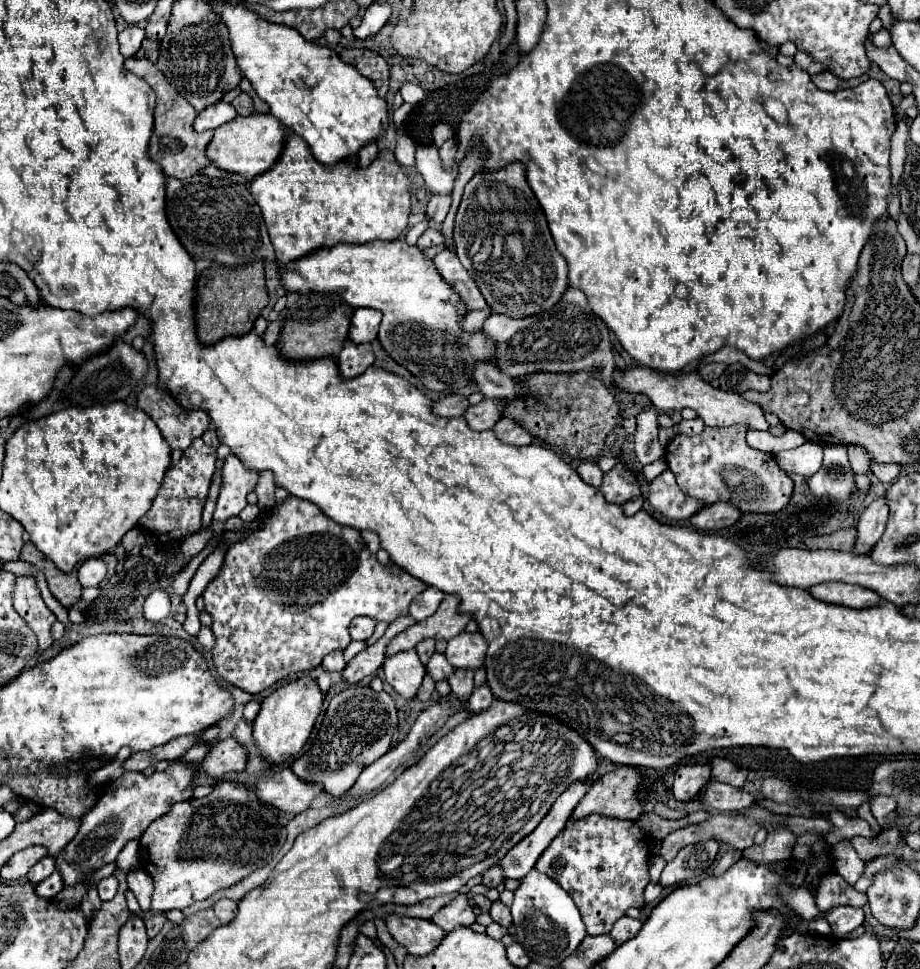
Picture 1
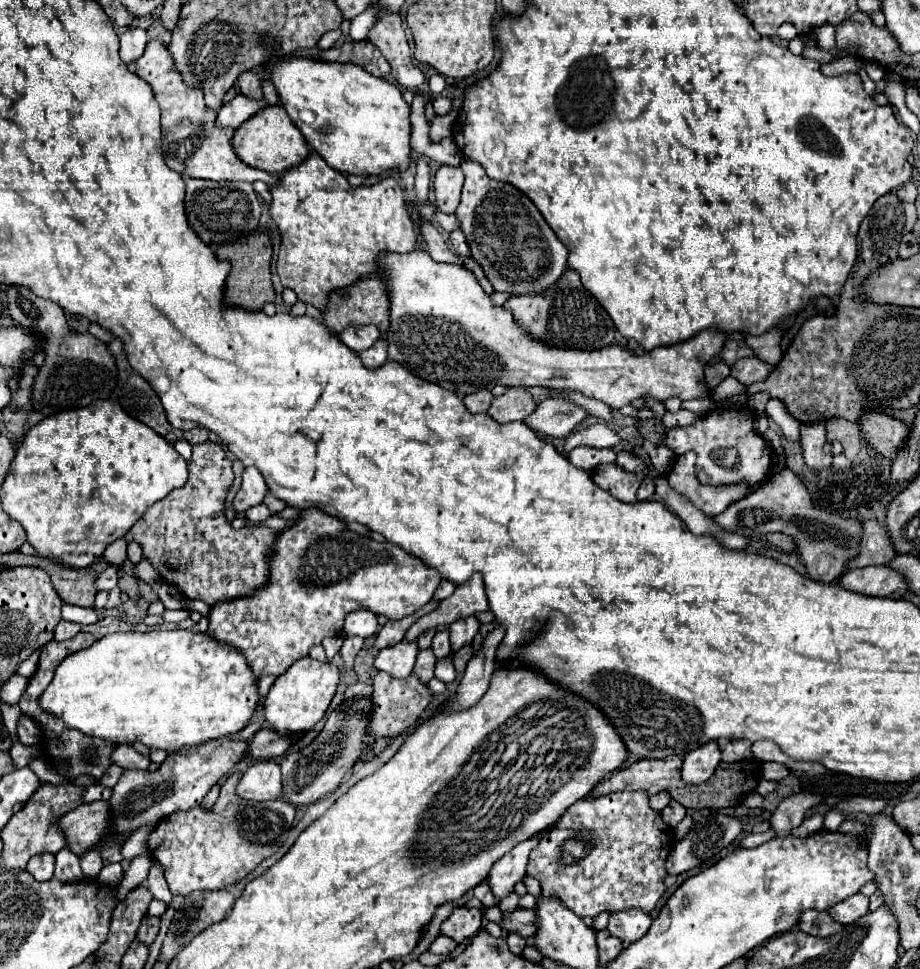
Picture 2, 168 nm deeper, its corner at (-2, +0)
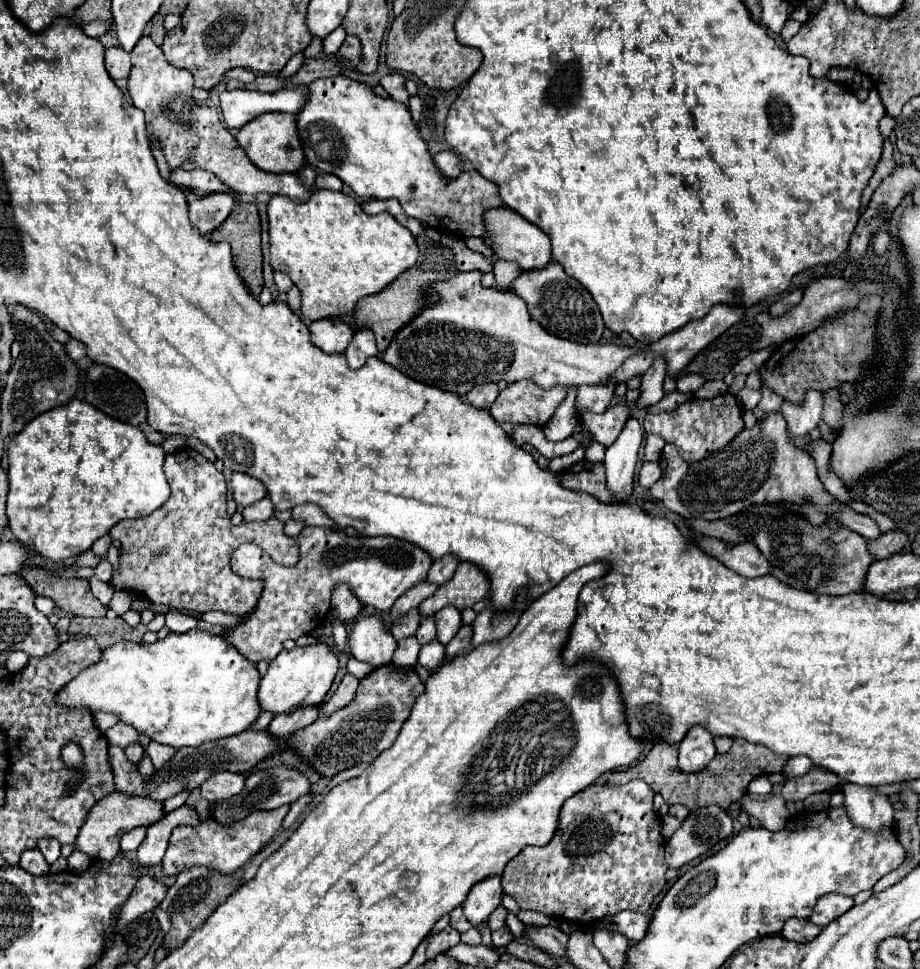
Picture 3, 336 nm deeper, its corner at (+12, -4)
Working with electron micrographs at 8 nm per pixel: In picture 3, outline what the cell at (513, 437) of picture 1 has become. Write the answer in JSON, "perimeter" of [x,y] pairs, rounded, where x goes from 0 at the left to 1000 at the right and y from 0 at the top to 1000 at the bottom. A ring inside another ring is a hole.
{"perimeter":[[[664,393],[660,397],[632,397],[625,414],[627,422],[655,426],[668,408],[668,399],[671,399],[671,393]]]}

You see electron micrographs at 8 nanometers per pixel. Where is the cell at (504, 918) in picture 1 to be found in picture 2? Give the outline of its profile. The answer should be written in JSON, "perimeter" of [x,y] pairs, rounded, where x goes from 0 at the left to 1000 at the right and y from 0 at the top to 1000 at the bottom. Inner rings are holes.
{"perimeter":[[[562,936],[560,940],[547,942],[545,957],[551,963],[564,963],[566,967],[577,967],[582,965],[582,940]]]}

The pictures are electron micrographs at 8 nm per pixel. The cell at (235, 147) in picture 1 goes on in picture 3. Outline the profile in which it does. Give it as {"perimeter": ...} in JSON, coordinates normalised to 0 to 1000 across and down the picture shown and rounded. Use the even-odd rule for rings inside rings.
{"perimeter":[[[288,117],[258,135],[258,148],[266,154],[271,164],[286,176],[323,179],[332,170],[332,158],[323,137],[323,123],[316,117]]]}

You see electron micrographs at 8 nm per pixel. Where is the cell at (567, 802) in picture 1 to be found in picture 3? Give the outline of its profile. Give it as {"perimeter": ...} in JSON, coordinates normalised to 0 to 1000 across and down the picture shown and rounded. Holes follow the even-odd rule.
{"perimeter":[[[532,905],[523,911],[518,911],[512,922],[508,924],[508,930],[503,932],[503,942],[508,950],[518,957],[523,953],[532,950],[532,944],[542,936],[547,926],[545,920],[545,905]]]}

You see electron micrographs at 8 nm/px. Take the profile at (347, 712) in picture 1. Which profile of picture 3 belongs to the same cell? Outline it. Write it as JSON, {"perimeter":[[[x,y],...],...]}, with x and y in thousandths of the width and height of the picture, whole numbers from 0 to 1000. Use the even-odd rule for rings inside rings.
{"perimeter":[[[297,792],[290,796],[273,798],[266,806],[266,814],[258,822],[249,822],[249,827],[234,827],[227,831],[227,839],[232,845],[240,851],[251,851],[253,847],[266,845],[273,837],[286,837],[286,835],[301,835],[310,829],[321,829],[327,820],[336,816],[336,806],[323,796],[316,796],[312,792]]]}

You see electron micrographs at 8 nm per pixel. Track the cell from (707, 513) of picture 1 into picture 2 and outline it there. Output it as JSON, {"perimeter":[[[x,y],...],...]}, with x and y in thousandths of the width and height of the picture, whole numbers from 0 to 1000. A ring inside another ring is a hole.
{"perimeter":[[[855,482],[838,492],[838,496],[827,505],[795,519],[784,531],[777,531],[775,538],[779,544],[808,554],[832,552],[838,548],[860,552],[871,569],[871,579],[875,581],[877,591],[892,602],[908,602],[910,595],[914,595],[918,579],[932,571],[932,558],[936,552],[934,538],[914,536],[912,531],[886,525],[875,501]]]}

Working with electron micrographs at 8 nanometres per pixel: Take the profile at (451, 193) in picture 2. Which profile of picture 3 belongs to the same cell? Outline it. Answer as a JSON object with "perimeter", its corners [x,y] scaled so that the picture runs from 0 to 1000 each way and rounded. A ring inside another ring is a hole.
{"perimeter":[[[477,156],[477,158],[473,160],[473,168],[475,168],[477,176],[479,176],[484,183],[488,183],[488,185],[497,183],[497,181],[505,174],[503,164],[501,164],[497,158],[492,158],[492,156]]]}

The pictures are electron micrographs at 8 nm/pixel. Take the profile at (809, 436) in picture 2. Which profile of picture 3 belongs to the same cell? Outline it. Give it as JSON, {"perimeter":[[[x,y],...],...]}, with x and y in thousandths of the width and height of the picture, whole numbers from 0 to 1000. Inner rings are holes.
{"perimeter":[[[877,404],[875,414],[871,418],[862,418],[860,414],[853,414],[849,418],[849,426],[855,432],[855,441],[858,441],[858,447],[862,451],[877,449],[892,434],[892,426],[895,426],[892,406],[890,404]]]}

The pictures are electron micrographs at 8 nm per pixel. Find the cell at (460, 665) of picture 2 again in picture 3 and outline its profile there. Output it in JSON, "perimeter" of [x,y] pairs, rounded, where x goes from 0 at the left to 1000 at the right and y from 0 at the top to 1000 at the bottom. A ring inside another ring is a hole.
{"perimeter":[[[503,645],[497,655],[488,662],[488,666],[484,668],[486,678],[495,678],[499,674],[508,674],[512,670],[512,655],[514,655],[514,647],[512,645]]]}

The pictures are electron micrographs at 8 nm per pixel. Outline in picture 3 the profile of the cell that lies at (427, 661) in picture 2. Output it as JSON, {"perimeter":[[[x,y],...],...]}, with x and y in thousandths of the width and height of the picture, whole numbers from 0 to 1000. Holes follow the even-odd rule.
{"perimeter":[[[442,657],[432,662],[432,672],[427,674],[427,686],[432,688],[451,688],[455,676],[455,662],[451,657]]]}

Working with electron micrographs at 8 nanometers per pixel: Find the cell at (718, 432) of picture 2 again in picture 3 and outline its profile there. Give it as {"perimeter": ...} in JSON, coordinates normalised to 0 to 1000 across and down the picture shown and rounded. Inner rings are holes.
{"perimeter":[[[788,406],[775,412],[751,412],[745,414],[742,418],[734,420],[732,424],[718,424],[718,426],[703,426],[699,434],[701,447],[714,447],[718,449],[725,457],[734,457],[738,463],[738,470],[747,476],[760,476],[773,465],[784,463],[790,459],[805,443],[805,418],[801,416],[799,408]]]}

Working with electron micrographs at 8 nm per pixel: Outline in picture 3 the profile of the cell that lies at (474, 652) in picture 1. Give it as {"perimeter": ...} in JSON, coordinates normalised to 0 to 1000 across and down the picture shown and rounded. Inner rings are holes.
{"perimeter":[[[486,624],[484,628],[473,633],[473,643],[475,643],[475,662],[486,666],[495,653],[501,647],[501,633],[497,628],[492,628],[492,624]]]}

